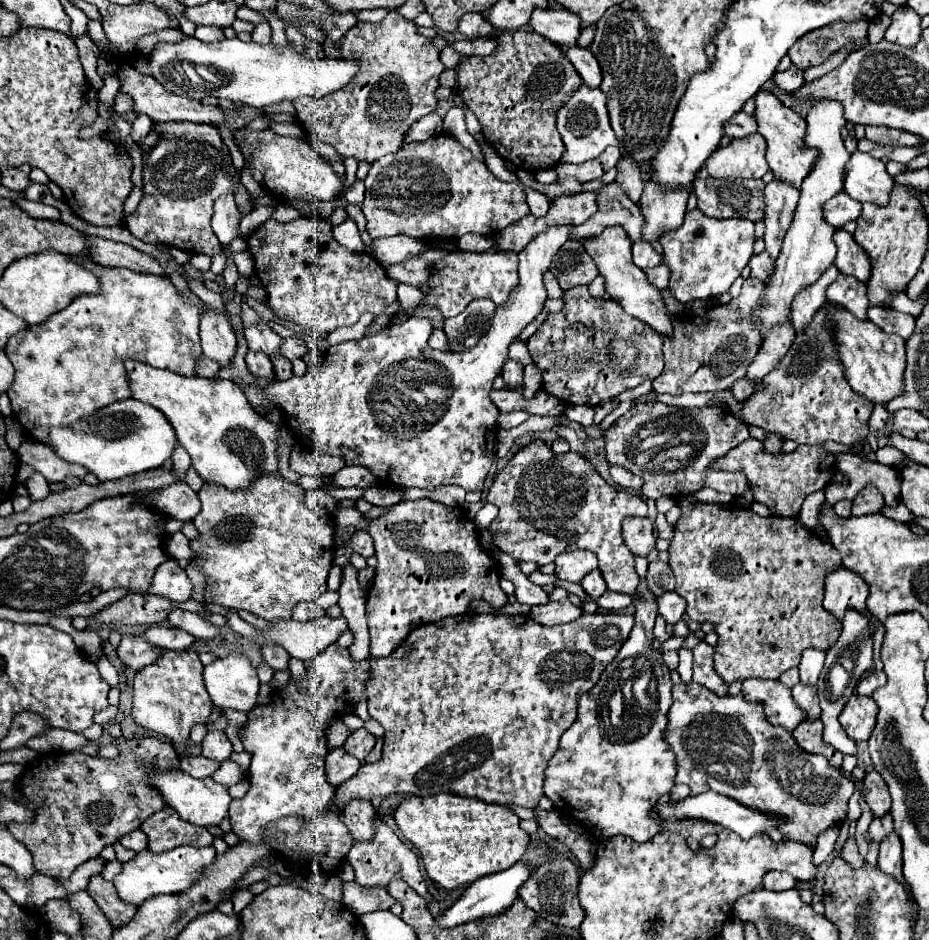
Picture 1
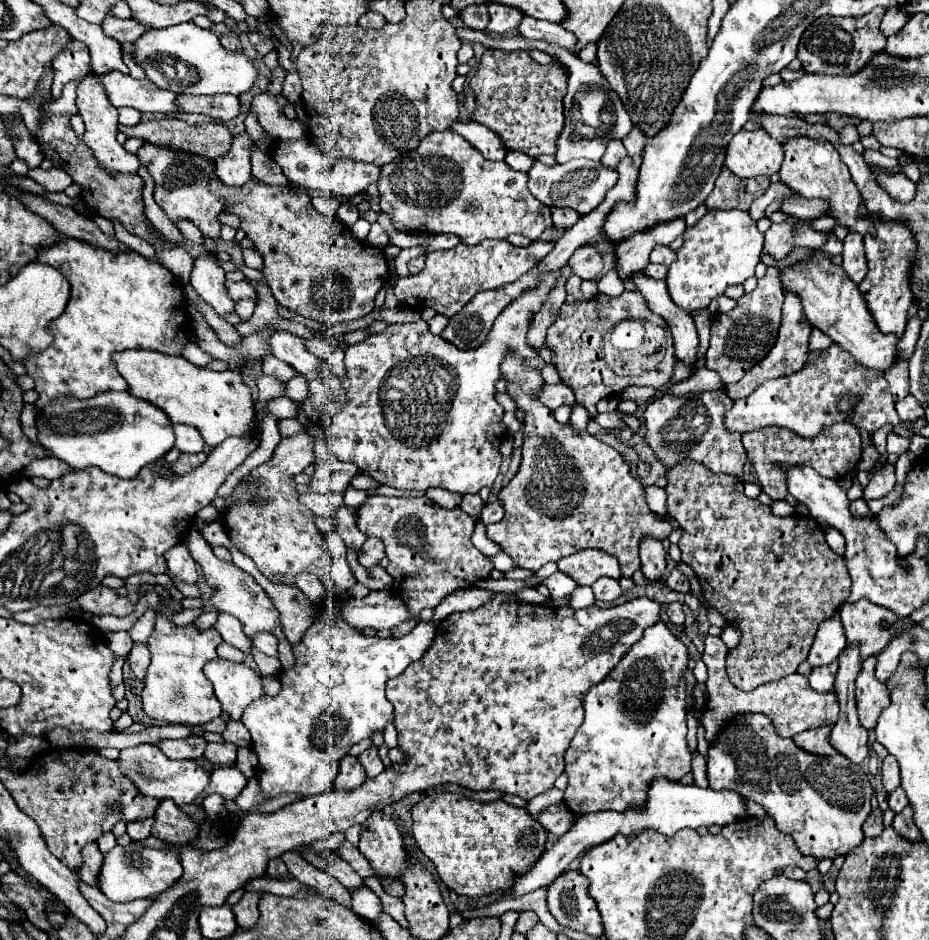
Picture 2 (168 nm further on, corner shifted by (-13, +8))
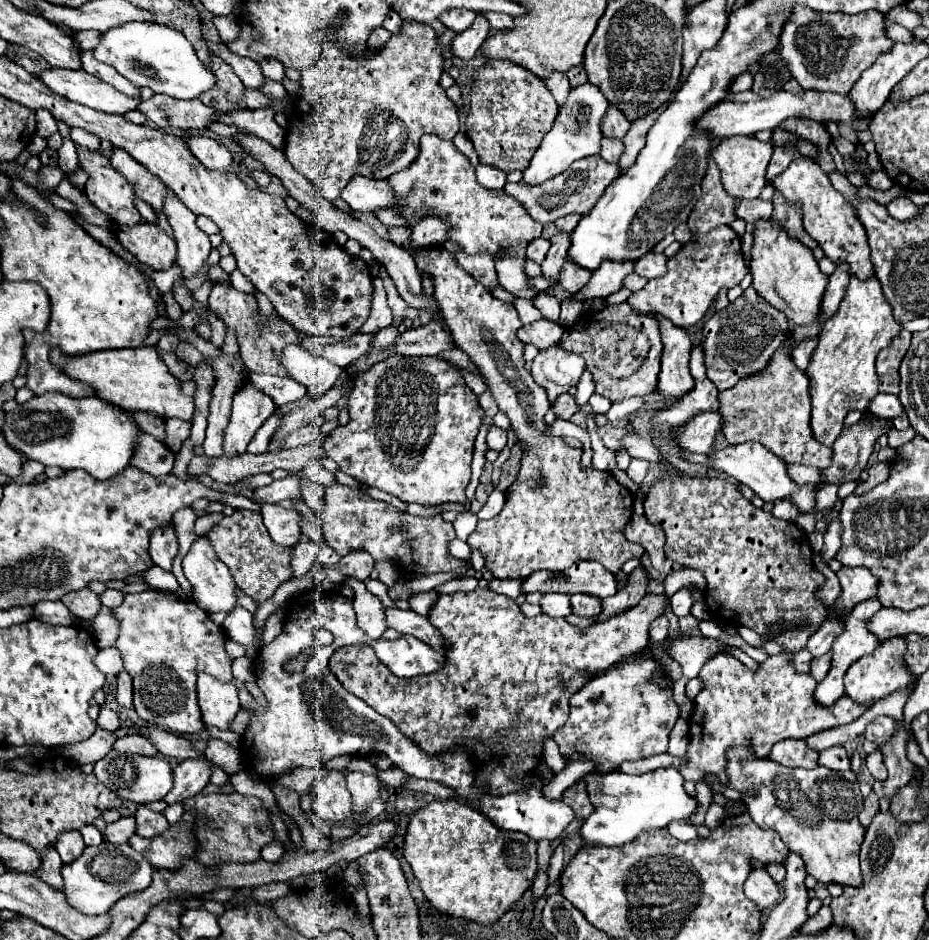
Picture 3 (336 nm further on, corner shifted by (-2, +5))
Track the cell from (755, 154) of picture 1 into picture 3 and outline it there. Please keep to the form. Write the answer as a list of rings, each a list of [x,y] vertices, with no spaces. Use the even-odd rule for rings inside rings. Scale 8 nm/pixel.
[[[731,136],[727,140],[721,140],[721,144],[717,148],[713,148],[711,156],[715,158],[719,170],[721,170],[721,184],[727,190],[727,194],[731,198],[737,200],[753,200],[759,198],[763,186],[765,186],[765,170],[767,170],[767,162],[773,154],[773,146],[765,144],[757,138],[749,138],[749,136]]]

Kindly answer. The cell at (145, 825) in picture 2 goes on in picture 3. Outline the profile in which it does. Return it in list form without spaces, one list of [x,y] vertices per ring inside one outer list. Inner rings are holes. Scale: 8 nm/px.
[[[121,816],[117,822],[111,822],[105,826],[103,838],[113,844],[125,844],[133,834],[135,834],[135,818]]]

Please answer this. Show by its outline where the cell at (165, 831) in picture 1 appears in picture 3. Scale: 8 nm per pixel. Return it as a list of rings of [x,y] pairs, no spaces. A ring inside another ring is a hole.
[[[143,804],[135,812],[135,820],[137,820],[135,834],[143,838],[153,838],[157,834],[163,834],[163,830],[167,830],[167,824],[169,824],[161,812],[153,812]]]

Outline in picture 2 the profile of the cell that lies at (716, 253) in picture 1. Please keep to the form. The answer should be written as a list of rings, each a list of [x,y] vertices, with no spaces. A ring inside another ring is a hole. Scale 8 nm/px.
[[[708,209],[708,213],[684,231],[684,243],[676,251],[678,259],[670,265],[666,285],[670,297],[678,307],[692,313],[708,307],[712,299],[722,295],[726,287],[740,285],[754,275],[764,247],[764,233],[758,231],[756,221],[748,211],[740,209]]]

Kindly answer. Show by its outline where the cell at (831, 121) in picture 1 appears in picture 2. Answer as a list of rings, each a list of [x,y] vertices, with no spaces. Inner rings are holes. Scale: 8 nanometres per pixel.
[[[828,231],[828,239],[826,239],[826,243],[820,247],[820,251],[822,251],[824,255],[828,255],[828,257],[842,253],[842,241],[834,235],[834,231]]]

